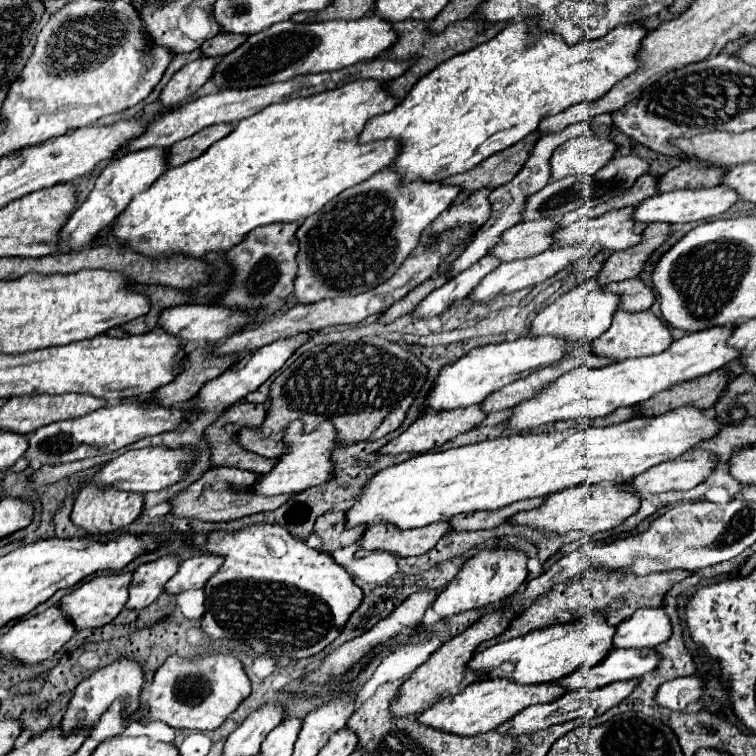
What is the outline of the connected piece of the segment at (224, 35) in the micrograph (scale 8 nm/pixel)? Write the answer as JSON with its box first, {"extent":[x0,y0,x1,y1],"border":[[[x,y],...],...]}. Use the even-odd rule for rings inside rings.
{"extent":[200,32,248,58],"border":[[[220,32],[220,34],[216,34],[214,38],[206,40],[206,42],[200,46],[200,52],[202,52],[202,56],[206,56],[206,58],[224,56],[226,52],[232,52],[234,48],[238,48],[240,44],[244,44],[246,38],[248,38],[248,36],[234,36],[234,34],[228,34],[228,32]]]}

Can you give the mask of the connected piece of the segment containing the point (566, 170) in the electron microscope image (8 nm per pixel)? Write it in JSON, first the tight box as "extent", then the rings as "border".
{"extent":[550,136,616,180],"border":[[[578,136],[554,150],[550,156],[552,180],[566,178],[570,174],[586,174],[594,176],[614,154],[616,144],[608,138],[594,136]]]}

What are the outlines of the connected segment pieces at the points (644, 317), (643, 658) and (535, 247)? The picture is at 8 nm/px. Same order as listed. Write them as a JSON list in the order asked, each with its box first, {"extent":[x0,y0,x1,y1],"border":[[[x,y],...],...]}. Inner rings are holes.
[{"extent":[592,310,672,360],"border":[[[616,310],[612,318],[612,326],[608,332],[604,332],[592,346],[592,352],[596,356],[608,358],[608,360],[626,360],[626,358],[640,358],[640,356],[652,356],[664,352],[672,342],[670,328],[656,318],[650,310],[646,312],[622,312]]]},{"extent":[554,648,658,690],"border":[[[622,648],[610,652],[600,664],[596,666],[582,666],[570,672],[564,678],[554,680],[556,686],[570,690],[594,690],[602,688],[606,684],[618,682],[618,680],[632,680],[640,678],[646,672],[652,672],[658,666],[658,656],[650,648],[634,650],[634,648]]]},{"extent":[488,220,558,262],"border":[[[532,220],[512,226],[502,234],[502,240],[490,248],[488,256],[498,256],[502,262],[534,256],[552,246],[552,234],[558,230],[556,220]]]}]

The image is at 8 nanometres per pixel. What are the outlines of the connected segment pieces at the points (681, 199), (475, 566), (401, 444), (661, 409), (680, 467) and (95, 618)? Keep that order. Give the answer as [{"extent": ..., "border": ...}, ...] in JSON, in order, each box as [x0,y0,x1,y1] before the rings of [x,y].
[{"extent":[632,186,738,224],"border":[[[712,186],[712,188],[698,188],[698,190],[674,190],[674,192],[664,192],[656,194],[652,198],[642,200],[638,206],[634,206],[632,220],[636,224],[652,224],[652,222],[696,222],[696,220],[708,220],[724,214],[738,196],[730,192],[730,188],[724,186]]]},{"extent":[432,550,526,618],"border":[[[482,550],[472,560],[464,564],[464,568],[458,572],[456,582],[448,584],[440,596],[434,600],[432,610],[440,618],[450,618],[454,614],[462,614],[466,610],[484,608],[488,604],[500,604],[504,598],[512,596],[526,580],[526,554],[518,550]]]},{"extent":[378,404,486,456],"border":[[[478,404],[468,406],[468,408],[448,410],[448,412],[426,412],[426,414],[422,414],[406,432],[402,432],[398,438],[394,438],[394,440],[390,440],[388,444],[384,444],[384,446],[378,450],[378,454],[396,456],[396,454],[404,454],[404,452],[408,452],[408,454],[434,452],[434,450],[438,450],[444,442],[452,440],[454,436],[472,430],[472,428],[474,428],[476,424],[480,424],[484,418],[486,418],[486,414],[480,410]]]},{"extent":[636,370,726,418],"border":[[[716,370],[708,376],[676,384],[674,388],[660,392],[658,396],[652,396],[650,400],[638,404],[636,412],[638,412],[638,416],[648,418],[648,416],[656,416],[656,414],[658,416],[666,414],[684,404],[694,404],[696,408],[708,410],[714,406],[714,402],[724,392],[724,388],[726,388],[726,374],[724,374],[724,370]]]},{"extent":[628,450,714,494],"border":[[[704,450],[686,452],[674,460],[668,460],[668,462],[656,464],[654,468],[648,468],[646,472],[632,478],[628,484],[634,484],[636,492],[652,492],[652,494],[670,492],[670,490],[690,490],[690,488],[694,488],[694,484],[700,484],[708,478],[712,466],[714,466],[714,456],[710,452],[704,452]]]},{"extent":[60,572,132,630],"border":[[[120,572],[120,574],[112,574],[112,576],[96,576],[88,582],[84,582],[82,586],[78,586],[76,590],[72,590],[68,596],[64,596],[60,600],[60,608],[66,612],[66,616],[74,622],[74,626],[78,630],[100,628],[100,626],[112,622],[120,614],[120,610],[126,606],[130,580],[132,580],[132,572]]]}]

